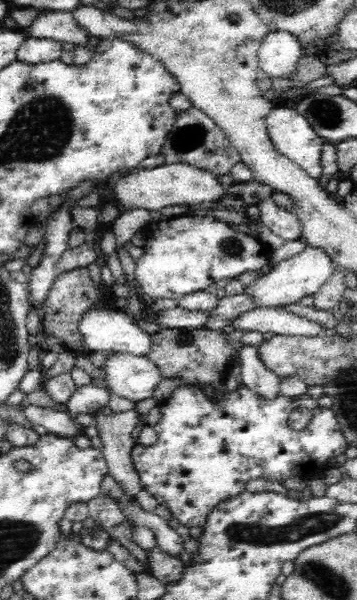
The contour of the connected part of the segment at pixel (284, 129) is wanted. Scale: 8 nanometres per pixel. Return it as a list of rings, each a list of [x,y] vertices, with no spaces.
[[[277,103],[266,118],[266,127],[279,154],[297,163],[311,178],[319,179],[322,176],[321,152],[327,140],[313,130],[305,115],[299,114],[297,109],[291,106]]]

